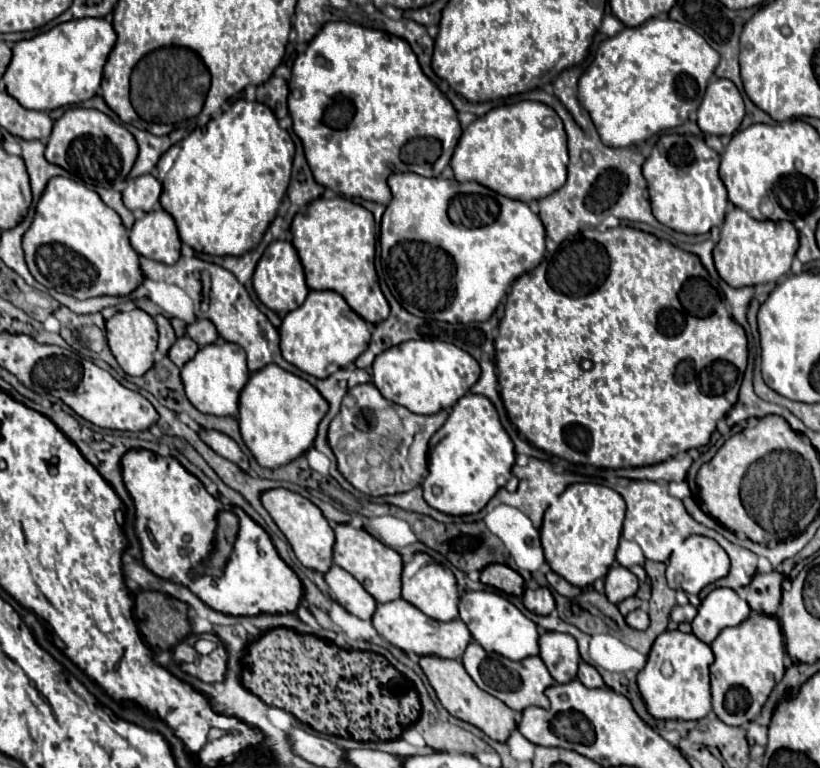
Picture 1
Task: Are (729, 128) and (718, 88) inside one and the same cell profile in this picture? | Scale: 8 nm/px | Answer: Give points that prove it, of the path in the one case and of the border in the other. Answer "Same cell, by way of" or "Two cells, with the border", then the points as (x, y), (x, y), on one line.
Same cell, by way of (711, 107)

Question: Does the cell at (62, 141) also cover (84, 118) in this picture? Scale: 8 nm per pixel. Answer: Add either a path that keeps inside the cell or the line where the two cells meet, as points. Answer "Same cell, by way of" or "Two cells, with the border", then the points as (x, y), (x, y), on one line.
Same cell, by way of (63, 124)

